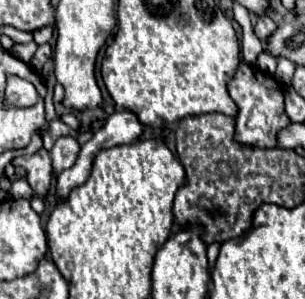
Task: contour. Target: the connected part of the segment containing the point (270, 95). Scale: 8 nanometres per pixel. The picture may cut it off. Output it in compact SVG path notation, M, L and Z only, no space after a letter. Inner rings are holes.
M240 63L236 75L228 81L228 91L234 103L238 105L238 115L236 115L236 141L244 145L254 145L260 149L266 147L276 147L276 131L288 127L288 117L284 115L284 93L276 77L252 69L248 63Z

